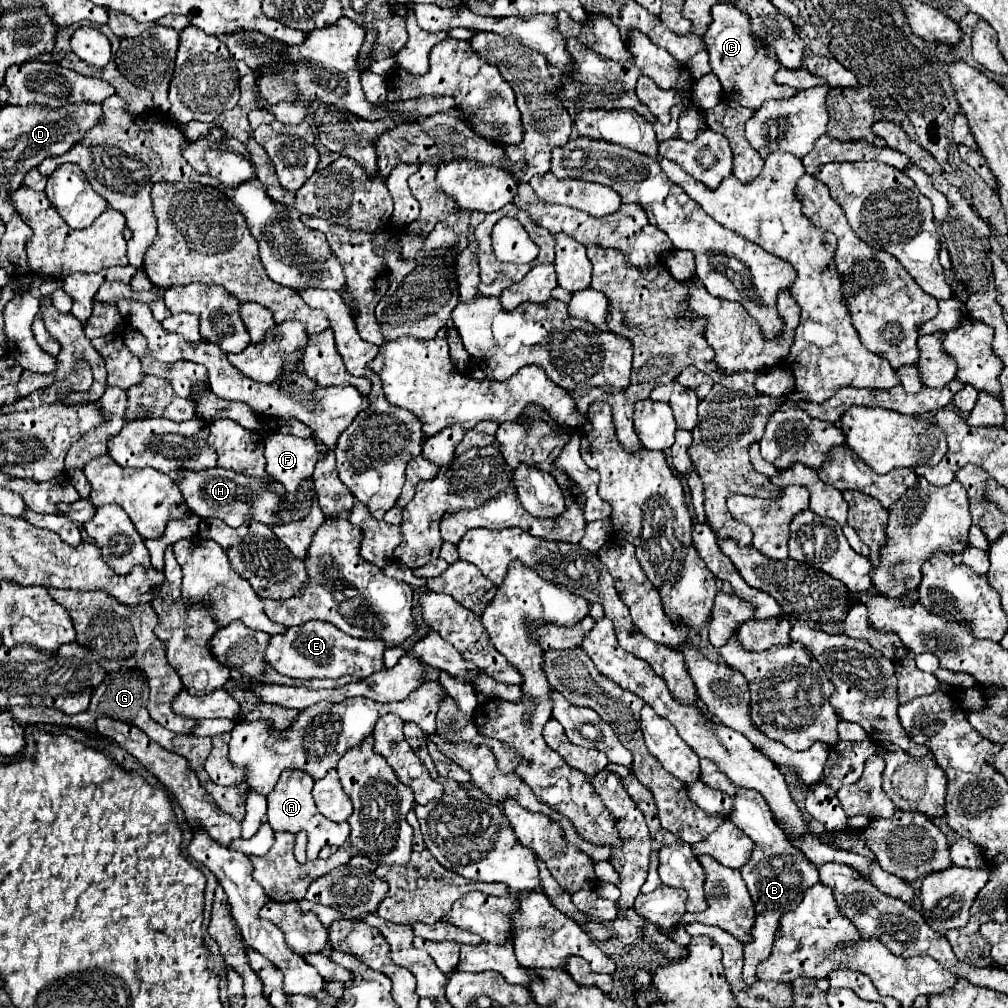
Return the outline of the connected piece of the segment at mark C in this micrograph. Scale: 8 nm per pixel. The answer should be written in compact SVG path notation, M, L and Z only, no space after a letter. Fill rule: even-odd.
M718 3L712 7L712 23L702 41L706 43L706 51L710 55L712 73L720 79L726 97L738 101L742 107L756 111L766 99L788 99L796 93L794 89L780 87L772 81L772 75L778 71L778 63L774 57L768 57L762 49L758 49L758 43L750 31L748 15L736 5Z

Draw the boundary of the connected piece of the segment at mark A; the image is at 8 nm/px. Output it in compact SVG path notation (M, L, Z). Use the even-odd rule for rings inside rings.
M284 769L276 787L274 787L274 791L268 795L268 823L274 831L288 831L288 833L306 831L308 833L308 857L316 859L318 851L324 845L340 847L350 835L350 825L346 821L334 823L334 821L322 817L322 813L318 813L314 799L310 795L312 783L314 783L314 779L306 771Z

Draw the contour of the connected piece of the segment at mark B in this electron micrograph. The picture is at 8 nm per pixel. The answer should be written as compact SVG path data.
M706 759L700 761L700 773L702 773L700 779L708 787L730 795L730 799L732 799L730 821L754 841L754 851L750 855L750 861L740 869L746 885L748 885L748 891L752 895L754 907L756 907L756 923L752 927L754 941L750 945L746 945L744 969L742 969L742 979L746 985L750 985L752 981L756 981L758 963L764 961L772 951L772 945L774 945L774 939L778 933L778 921L784 917L784 913L794 909L794 905L798 905L798 901L802 901L806 889L810 889L812 885L818 883L818 871L810 861L806 861L806 857L802 857L802 853L798 853L798 849L794 849L788 835L776 825L764 797L758 791L736 787L728 777L724 777L718 771L718 767L712 761L706 761Z

